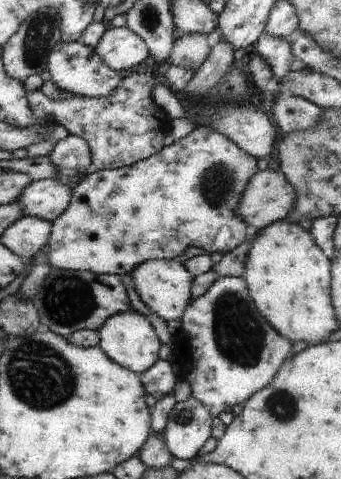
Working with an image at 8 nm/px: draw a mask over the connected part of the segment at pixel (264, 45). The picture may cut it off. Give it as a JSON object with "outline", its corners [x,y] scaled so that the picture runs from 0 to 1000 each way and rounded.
{"outline":[[[768,67],[733,102],[786,132],[812,169],[830,167],[833,154],[845,154],[845,146],[853,146],[850,134],[859,127],[859,117],[833,81]]]}

